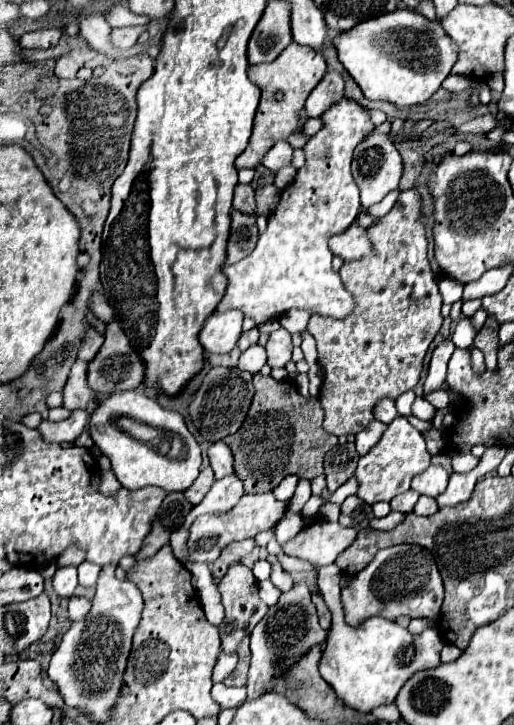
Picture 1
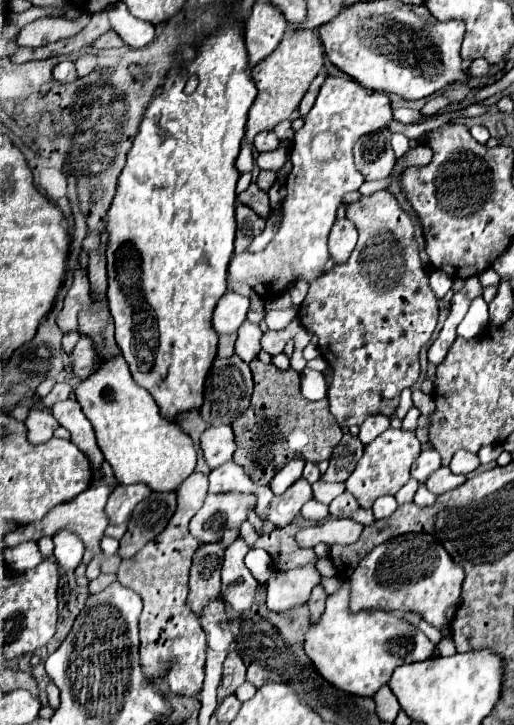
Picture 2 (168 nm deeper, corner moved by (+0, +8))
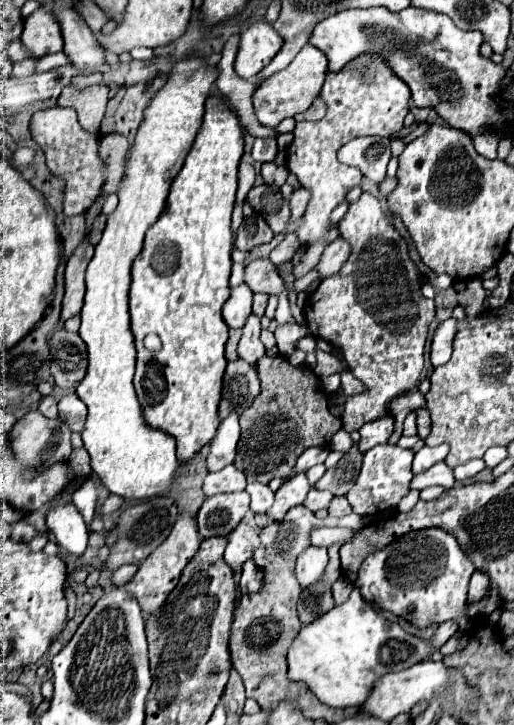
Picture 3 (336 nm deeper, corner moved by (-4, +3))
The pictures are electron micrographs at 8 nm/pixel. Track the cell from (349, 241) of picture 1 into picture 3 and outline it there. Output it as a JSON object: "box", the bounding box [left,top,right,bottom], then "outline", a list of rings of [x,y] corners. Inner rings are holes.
{"box":[316,237,350,277],"outline":[[[338,237],[330,245],[326,245],[316,269],[320,271],[322,277],[330,277],[342,269],[342,265],[346,263],[346,257],[350,257],[350,243],[346,243],[346,239],[342,239],[342,237]]]}

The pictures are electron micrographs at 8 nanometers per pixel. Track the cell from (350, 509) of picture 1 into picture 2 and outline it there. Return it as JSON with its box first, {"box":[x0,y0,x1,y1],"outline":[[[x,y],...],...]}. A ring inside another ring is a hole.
{"box":[330,492,360,516],"outline":[[[344,492],[344,494],[340,494],[338,498],[332,500],[332,504],[330,504],[330,514],[332,514],[332,516],[348,516],[350,512],[354,512],[354,510],[358,510],[358,508],[360,508],[360,506],[358,506],[356,498],[352,498],[352,494]]]}

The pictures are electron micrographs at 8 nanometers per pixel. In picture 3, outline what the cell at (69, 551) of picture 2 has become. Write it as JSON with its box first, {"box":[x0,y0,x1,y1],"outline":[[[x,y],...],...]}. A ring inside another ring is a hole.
{"box":[46,503,88,557],"outline":[[[74,503],[54,505],[46,515],[46,525],[60,549],[68,551],[74,557],[80,557],[86,551],[88,529]]]}

